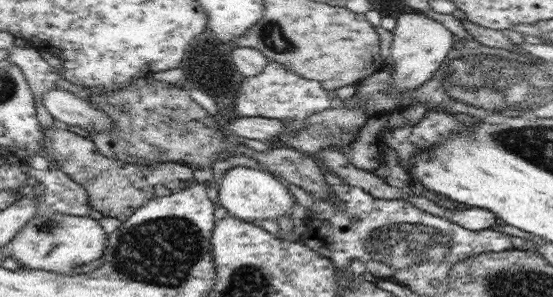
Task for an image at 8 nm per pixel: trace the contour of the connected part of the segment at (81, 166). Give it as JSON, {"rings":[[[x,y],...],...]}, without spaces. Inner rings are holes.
{"rings":[[[52,124],[44,131],[46,152],[58,169],[62,169],[74,182],[81,184],[88,193],[94,209],[104,217],[111,216],[124,223],[129,216],[146,201],[154,198],[154,186],[163,184],[175,193],[193,184],[192,171],[188,165],[178,161],[151,164],[130,164],[126,161],[104,156],[94,141],[70,132],[64,124]]]}

